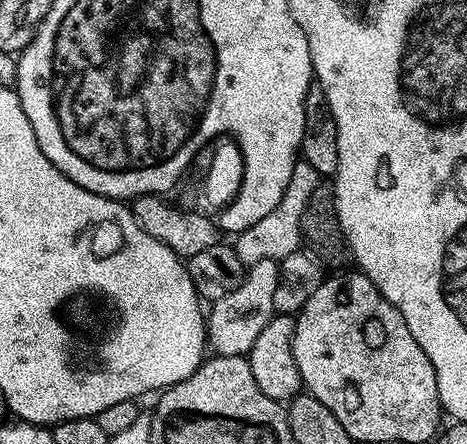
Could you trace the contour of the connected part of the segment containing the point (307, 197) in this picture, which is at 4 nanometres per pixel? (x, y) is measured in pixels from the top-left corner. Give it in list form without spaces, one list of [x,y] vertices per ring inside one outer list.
[[[302,159],[297,160],[294,171],[290,175],[290,183],[286,183],[286,191],[282,195],[278,207],[274,207],[274,211],[270,211],[270,215],[266,215],[266,219],[258,219],[258,223],[254,223],[254,227],[235,234],[234,248],[238,259],[242,259],[245,267],[263,261],[279,263],[283,257],[295,253],[301,248],[300,220],[306,207],[312,204],[312,199],[316,196],[316,189],[321,183],[320,173],[314,171],[314,167],[310,167],[310,163],[306,163]]]

